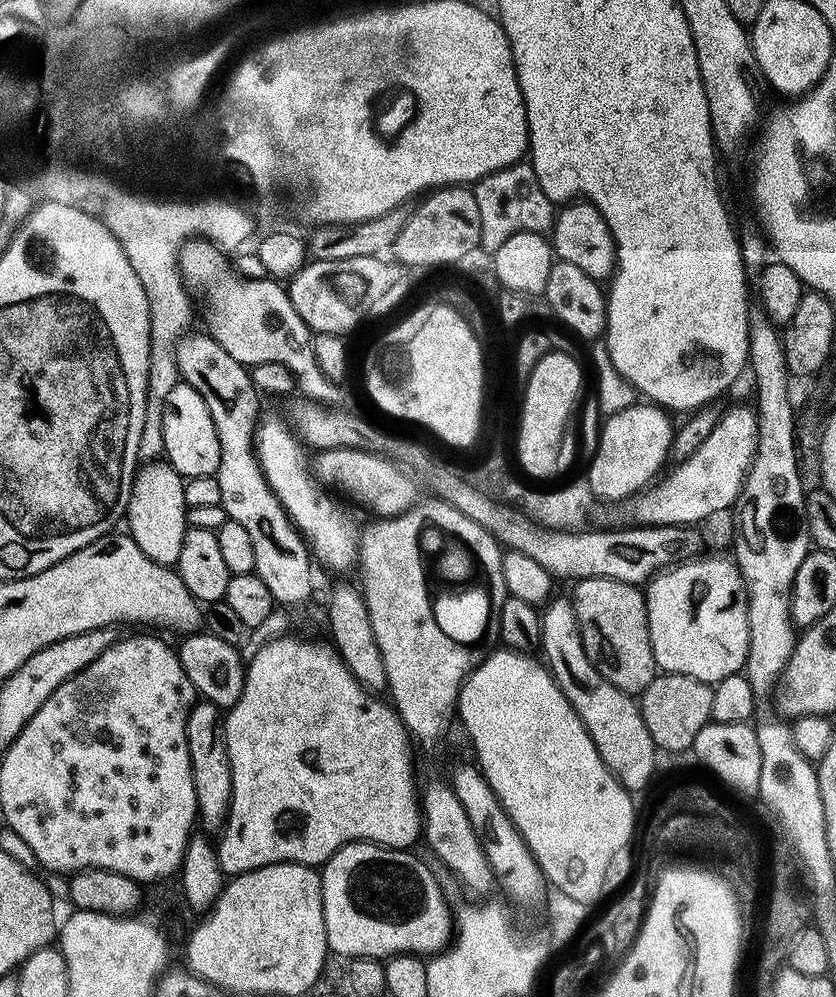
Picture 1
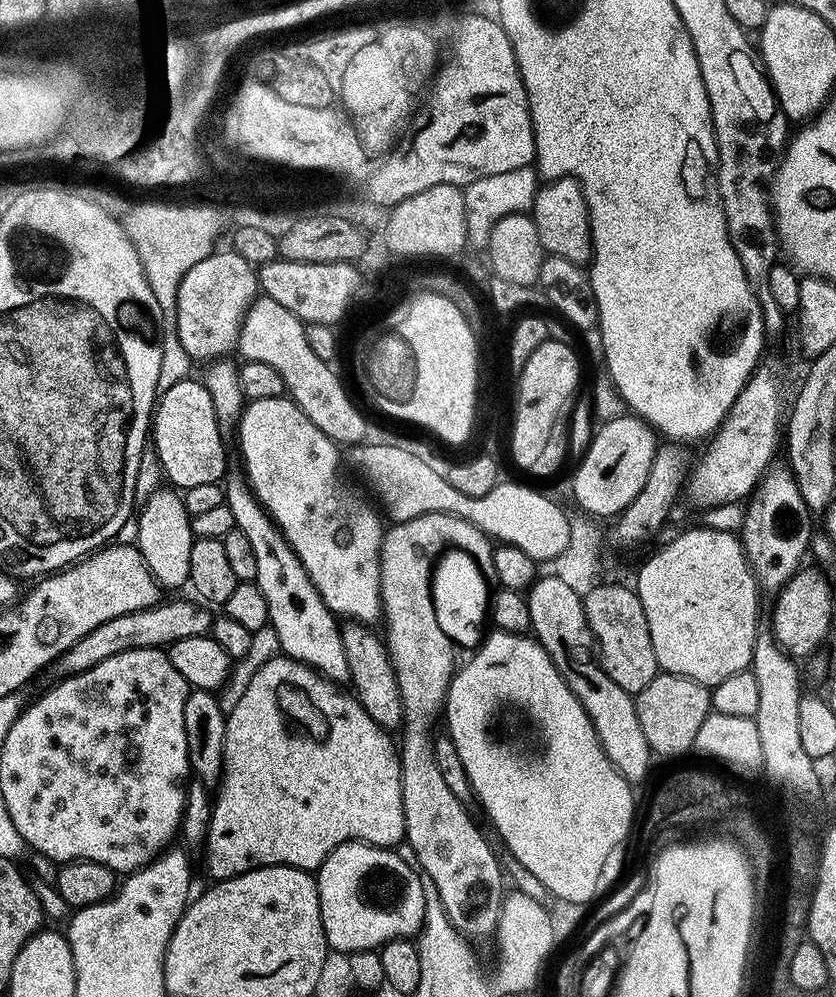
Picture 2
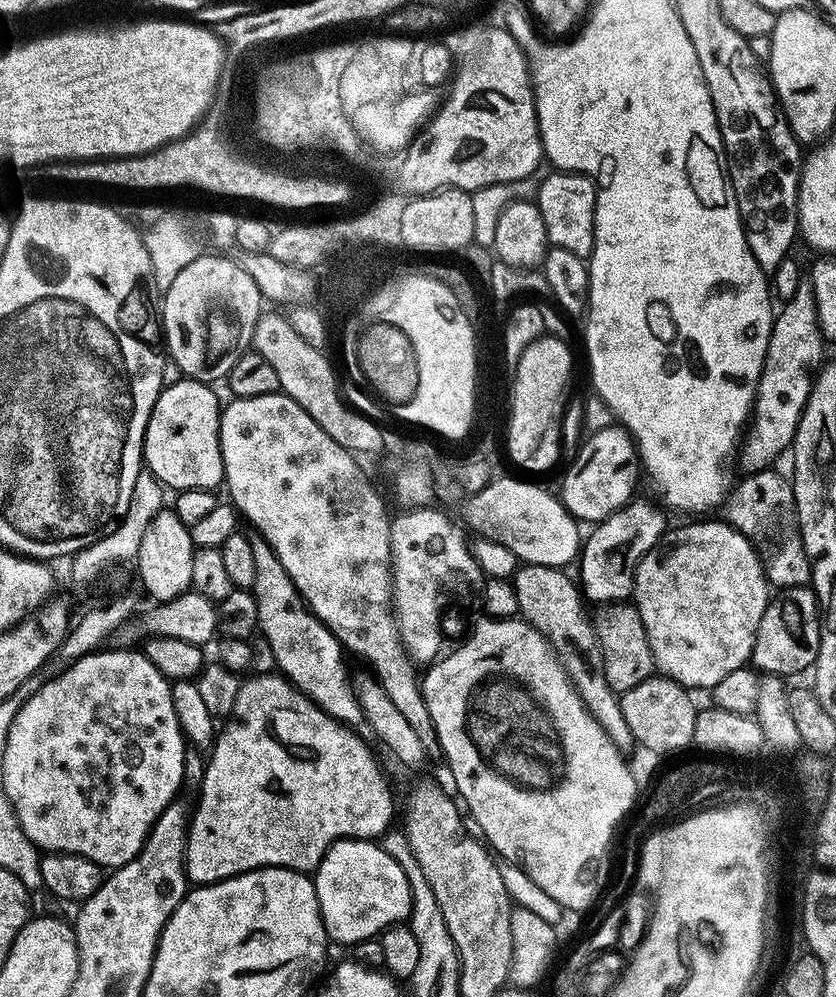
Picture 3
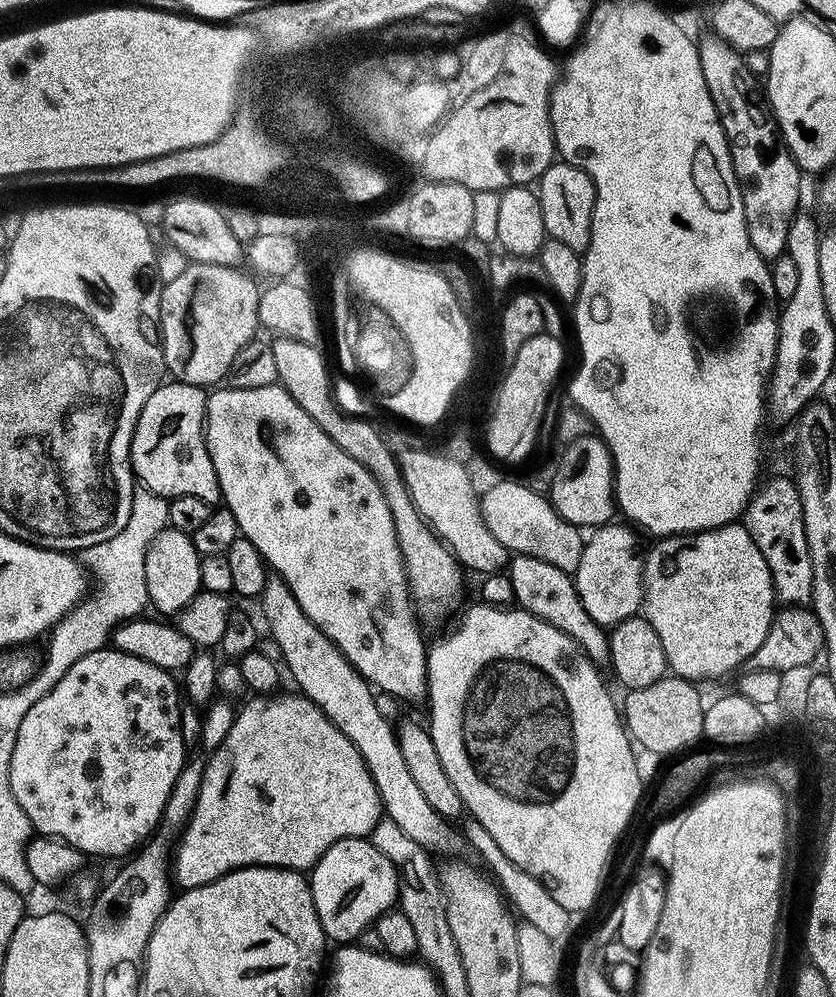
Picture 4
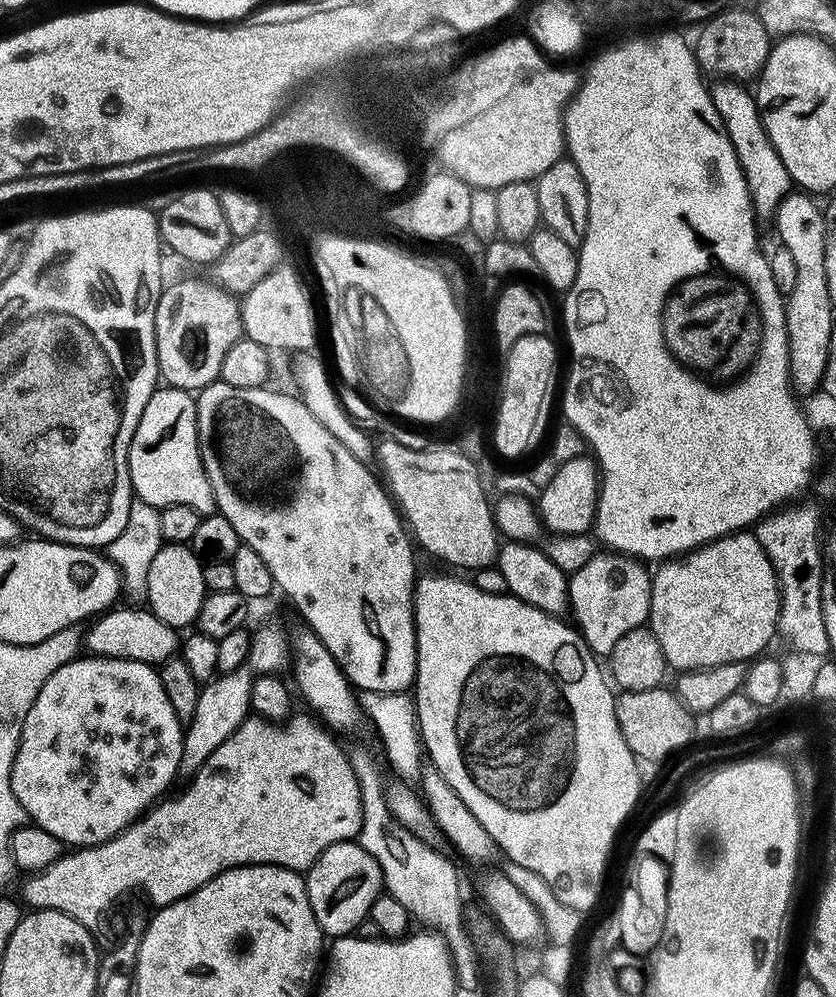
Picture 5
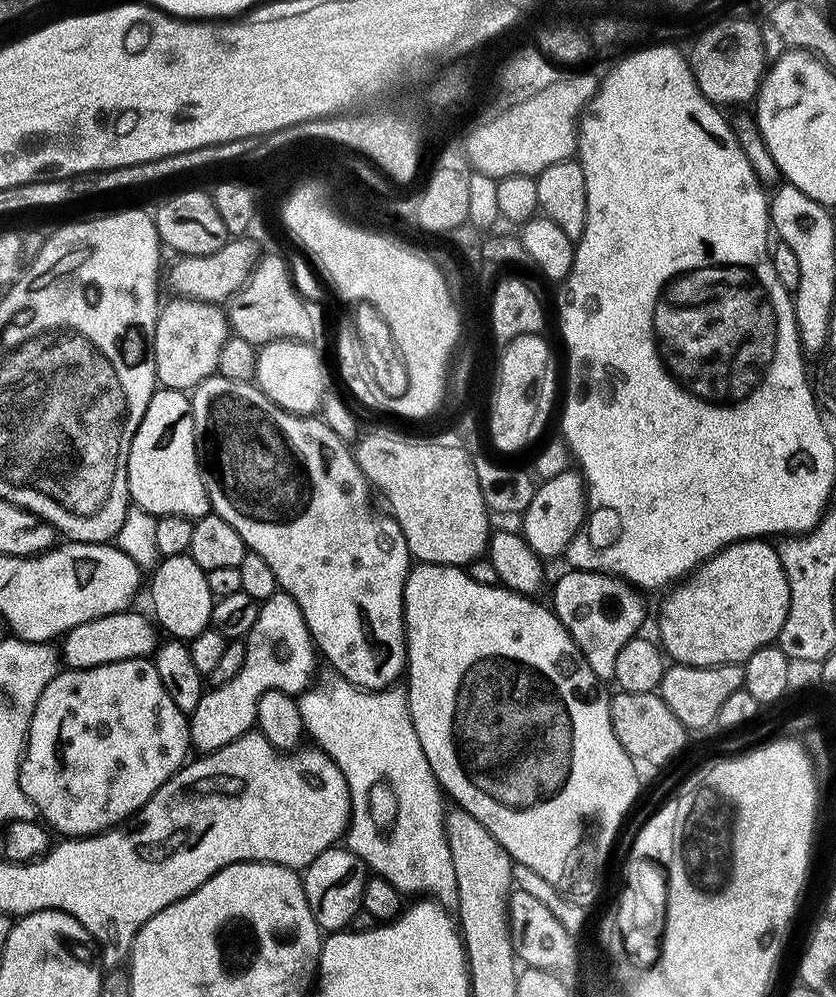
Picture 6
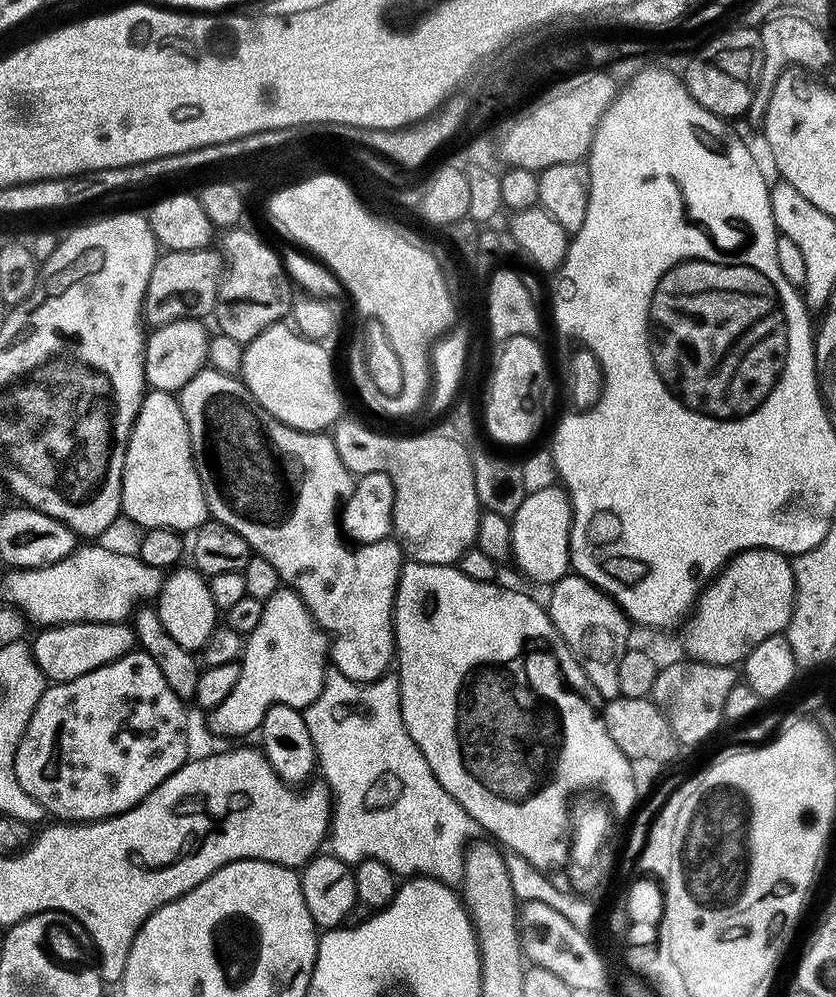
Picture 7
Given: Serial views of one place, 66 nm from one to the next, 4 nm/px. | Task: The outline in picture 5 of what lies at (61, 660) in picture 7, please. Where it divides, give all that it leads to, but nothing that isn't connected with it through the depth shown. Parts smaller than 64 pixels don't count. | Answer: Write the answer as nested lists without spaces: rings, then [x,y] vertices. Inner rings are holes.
[[[113,607],[91,621],[92,629],[86,632],[86,648],[93,656],[109,656],[133,660],[153,666],[161,666],[181,651],[182,636],[177,629],[170,627],[147,607]]]

